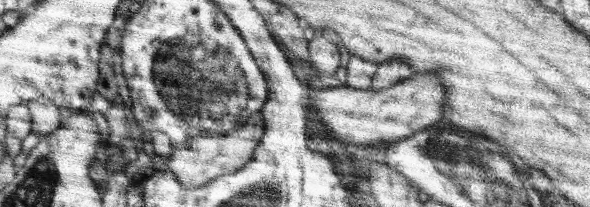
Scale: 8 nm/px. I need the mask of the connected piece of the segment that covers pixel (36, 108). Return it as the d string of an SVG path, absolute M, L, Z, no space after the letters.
M39 98L28 105L33 116L33 132L40 138L54 134L63 126L66 112L52 100Z

